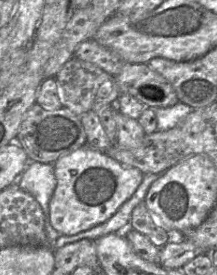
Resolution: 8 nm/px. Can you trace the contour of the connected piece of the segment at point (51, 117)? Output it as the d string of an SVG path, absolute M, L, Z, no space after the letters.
M34 104L26 113L18 135L17 143L25 150L29 161L53 164L59 158L87 144L87 136L78 116L66 108L47 110Z

